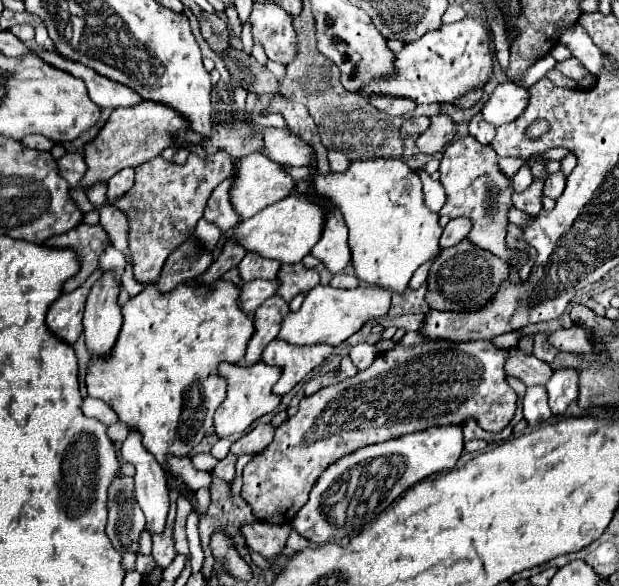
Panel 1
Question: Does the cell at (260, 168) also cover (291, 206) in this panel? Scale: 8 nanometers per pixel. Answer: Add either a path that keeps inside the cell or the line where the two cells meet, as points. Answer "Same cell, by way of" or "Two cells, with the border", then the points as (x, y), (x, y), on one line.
Two cells, with the border (240, 220), (249, 219), (262, 211), (264, 207), (268, 207), (268, 205), (272, 205), (272, 203), (281, 201), (293, 194)

